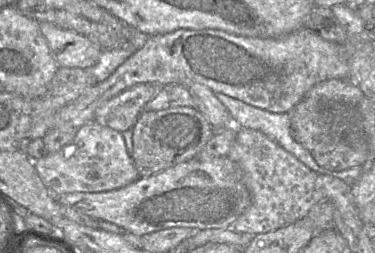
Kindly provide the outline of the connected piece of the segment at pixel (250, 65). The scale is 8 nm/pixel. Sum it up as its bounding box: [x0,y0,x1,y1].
[27,27,349,141]

